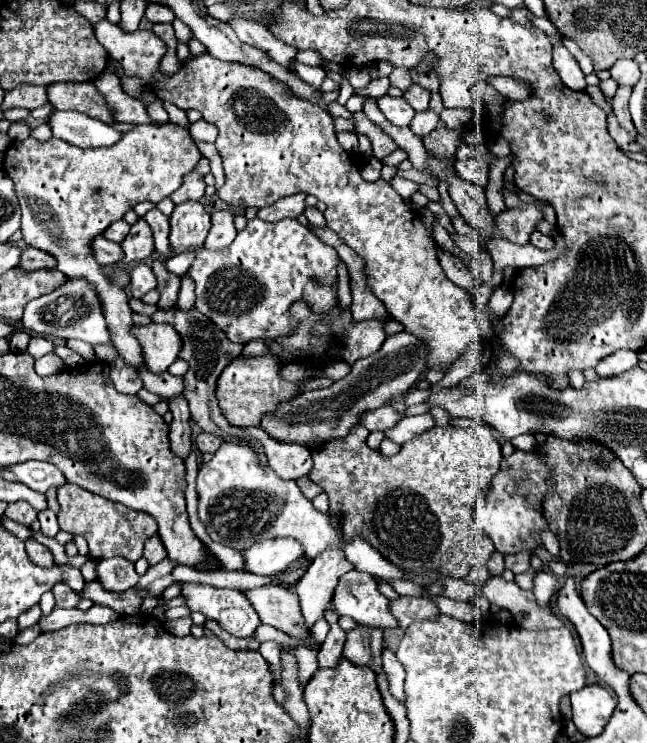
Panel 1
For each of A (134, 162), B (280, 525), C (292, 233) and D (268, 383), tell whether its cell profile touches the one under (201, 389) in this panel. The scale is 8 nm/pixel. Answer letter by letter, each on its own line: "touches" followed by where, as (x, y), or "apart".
A: touches (184, 384)
B: touches (251, 448)
C: touches (217, 327)
D: touches (217, 401)

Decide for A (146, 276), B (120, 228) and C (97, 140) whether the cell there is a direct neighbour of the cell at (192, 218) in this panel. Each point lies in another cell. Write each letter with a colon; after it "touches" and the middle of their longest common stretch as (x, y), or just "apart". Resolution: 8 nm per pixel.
A: apart
B: apart
C: apart

